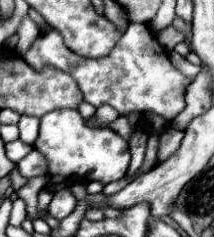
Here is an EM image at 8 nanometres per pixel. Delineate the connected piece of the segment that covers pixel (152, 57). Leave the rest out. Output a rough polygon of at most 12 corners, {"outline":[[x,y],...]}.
{"outline":[[145,24],[105,58],[83,58],[57,30],[25,54],[77,80],[85,102],[171,122],[189,80]]}

